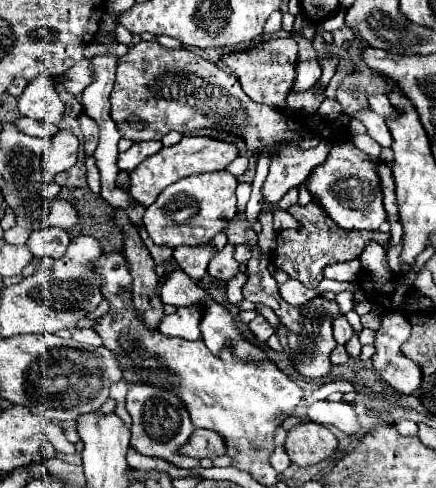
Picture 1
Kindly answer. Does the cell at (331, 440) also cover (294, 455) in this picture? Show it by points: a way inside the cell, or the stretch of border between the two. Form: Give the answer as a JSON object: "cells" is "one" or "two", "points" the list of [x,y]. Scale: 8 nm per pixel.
{"cells":"one","points":[[311,458]]}

